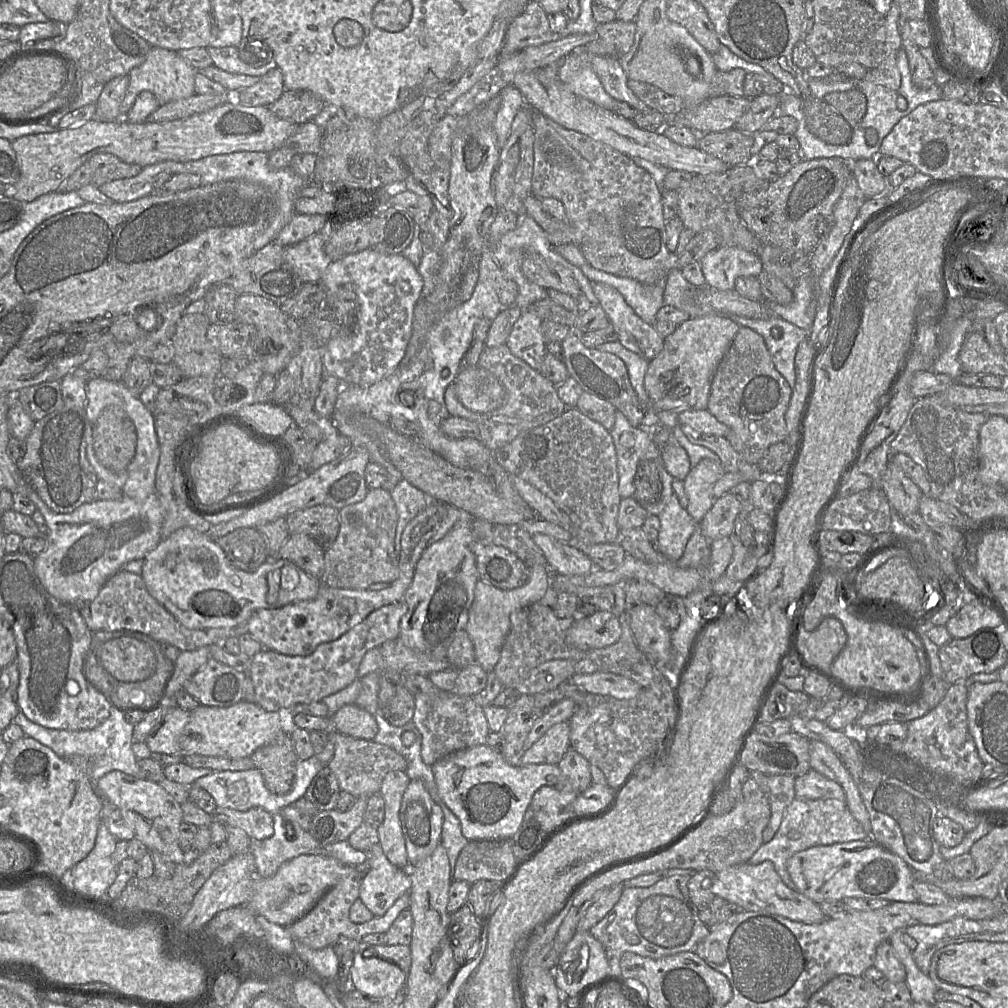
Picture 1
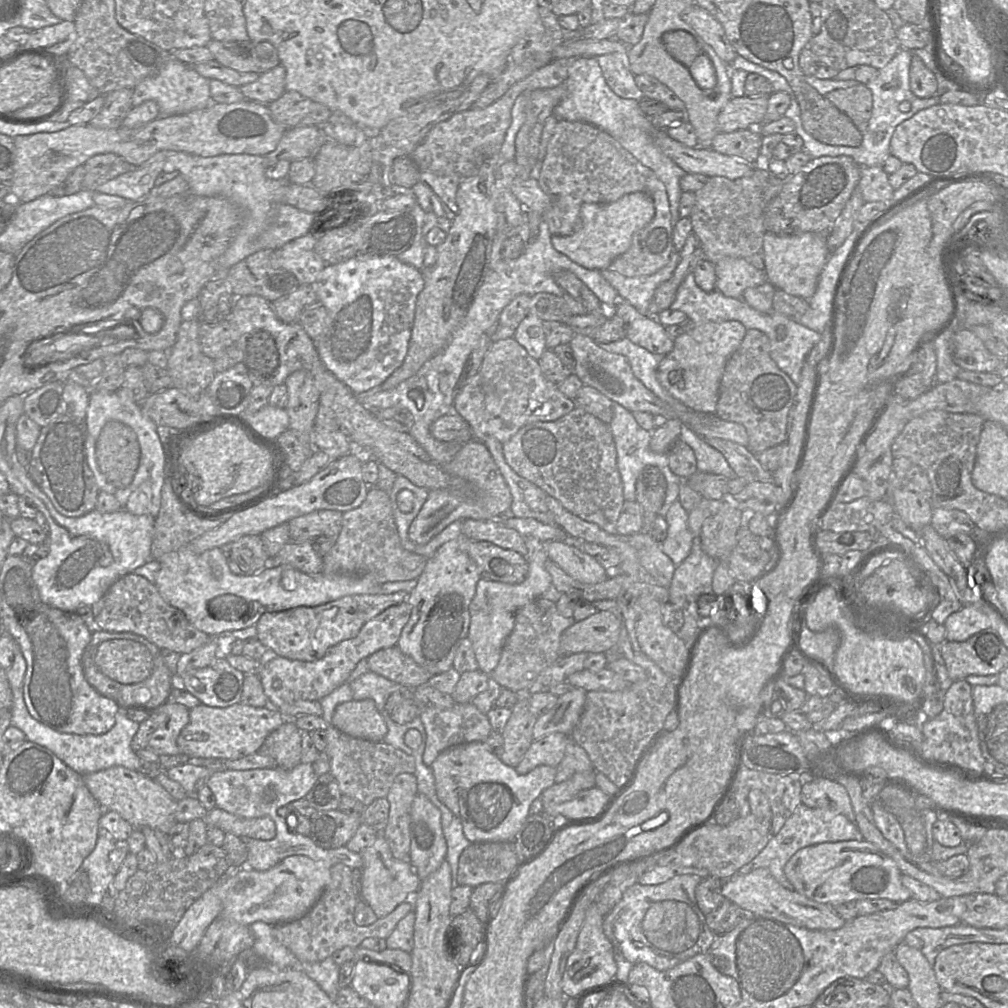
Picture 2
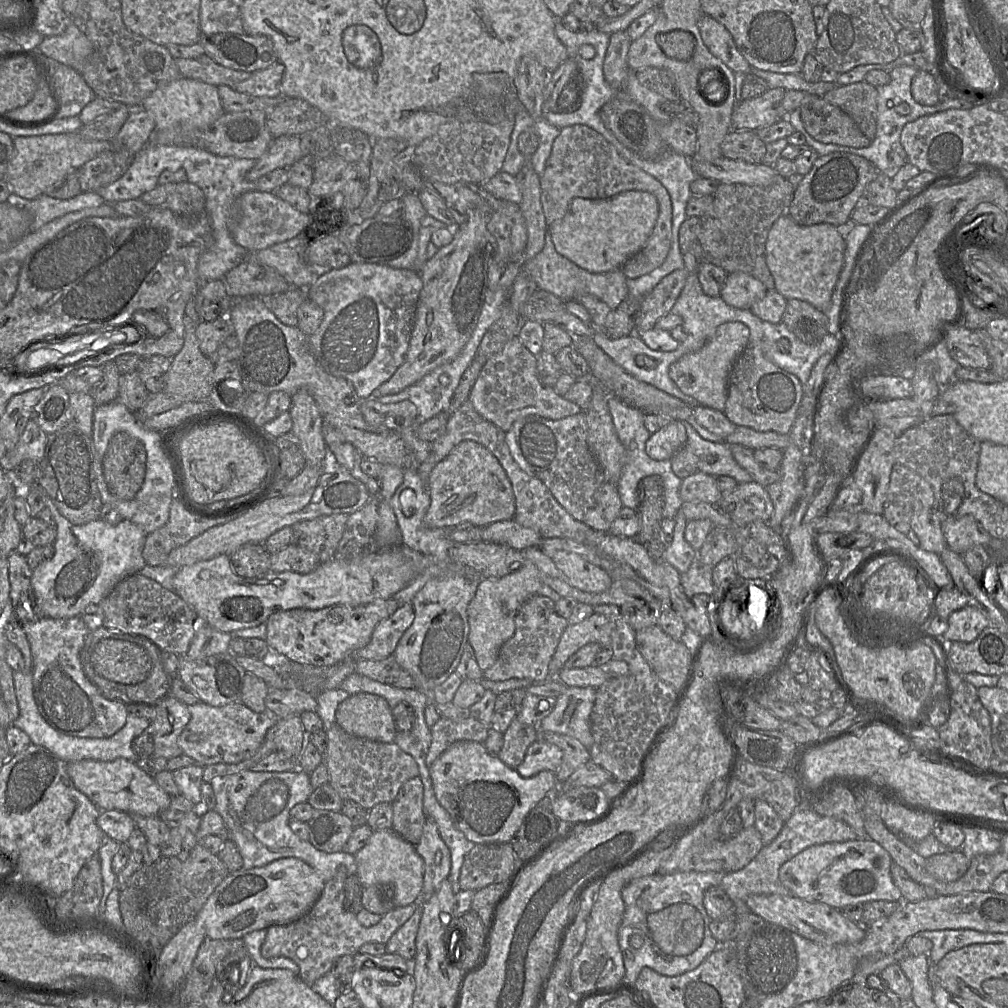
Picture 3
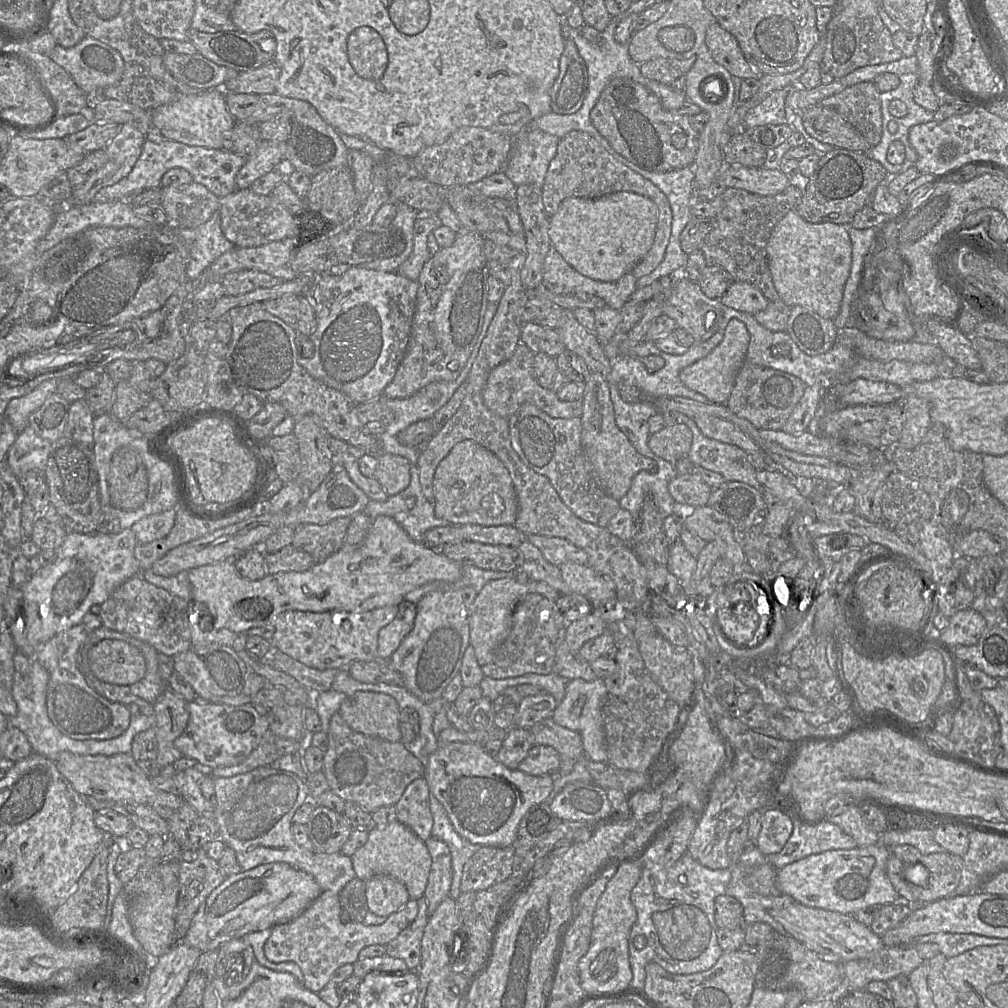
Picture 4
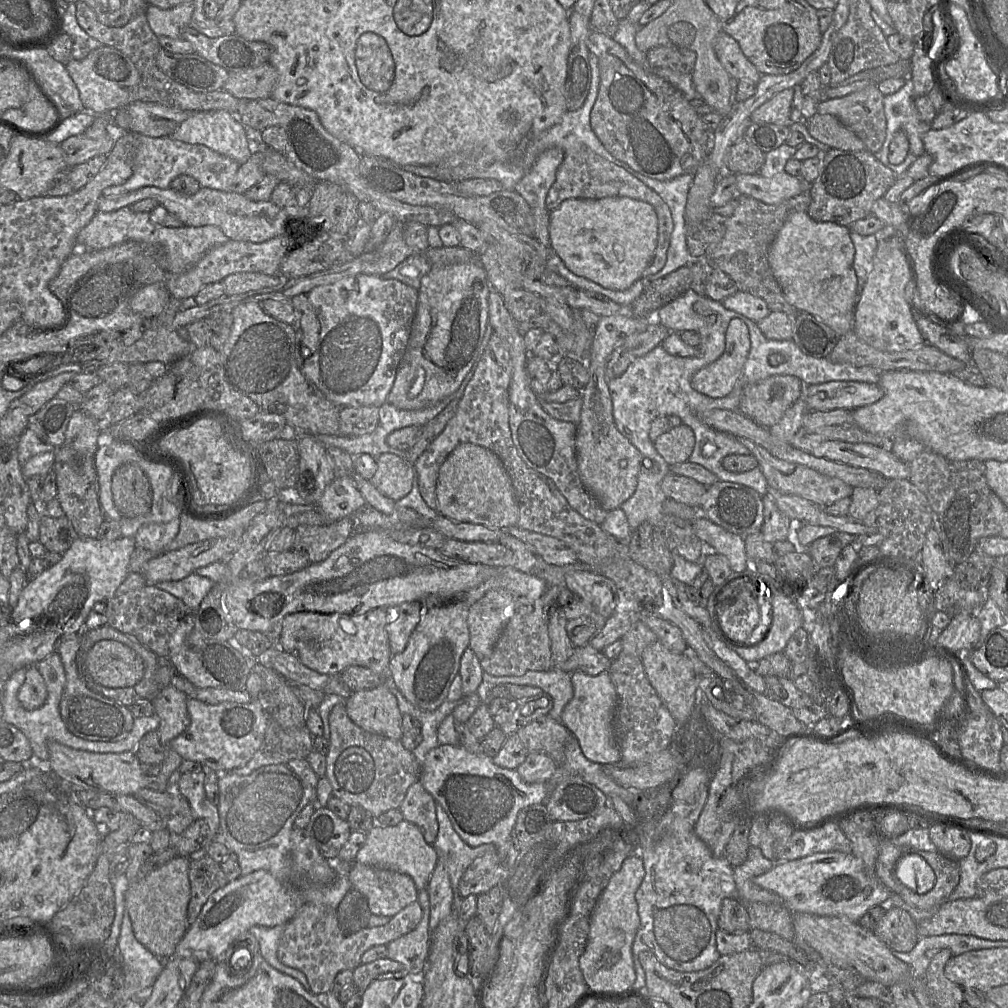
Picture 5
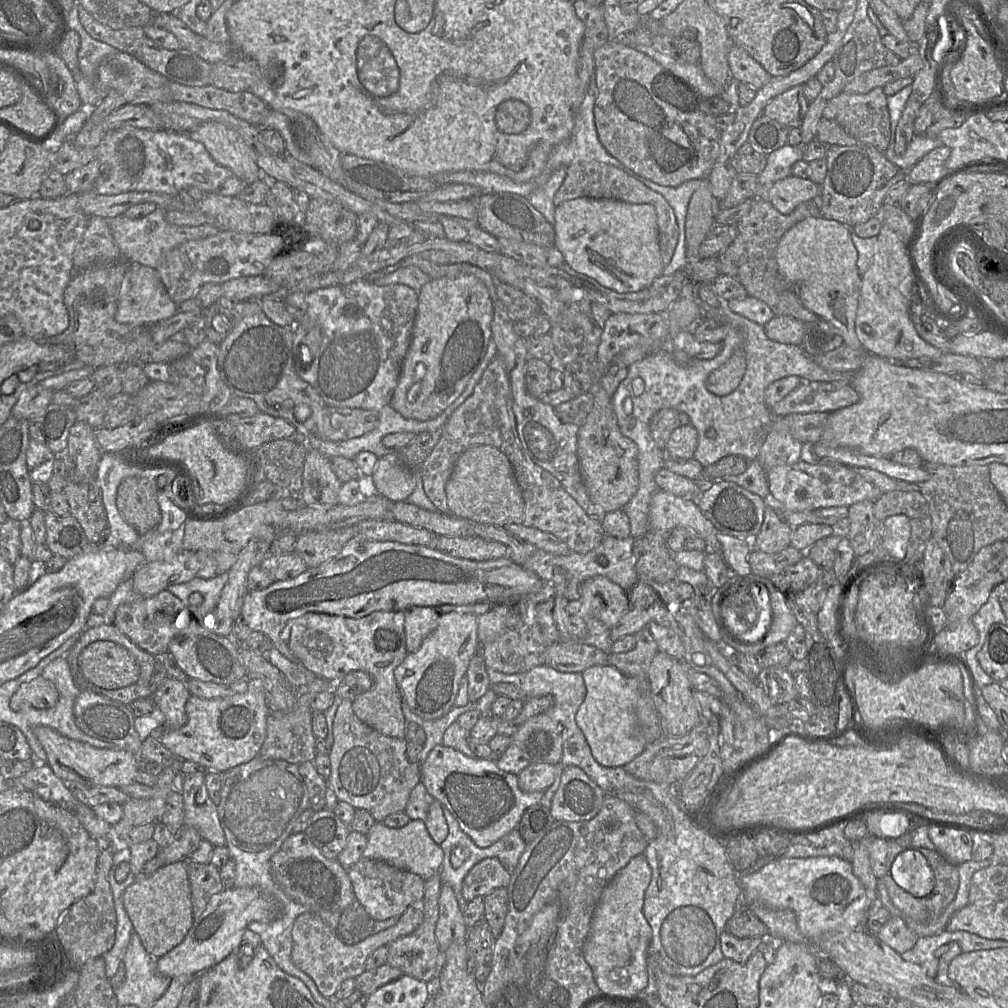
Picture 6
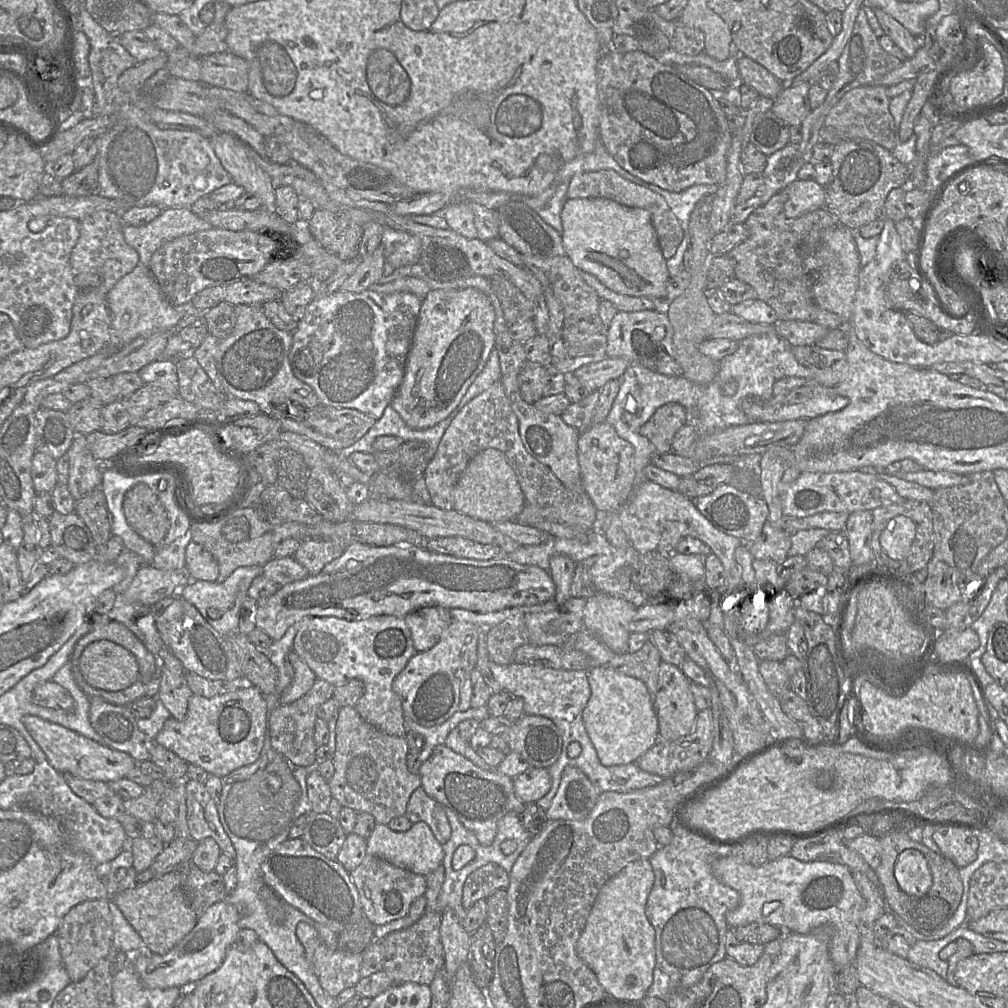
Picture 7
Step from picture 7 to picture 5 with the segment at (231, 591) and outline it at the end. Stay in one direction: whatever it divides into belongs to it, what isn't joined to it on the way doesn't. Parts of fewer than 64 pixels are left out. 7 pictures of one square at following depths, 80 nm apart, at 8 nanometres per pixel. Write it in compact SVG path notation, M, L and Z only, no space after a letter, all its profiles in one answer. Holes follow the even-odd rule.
M195 572L178 581L162 581L156 584L159 589L181 599L192 611L197 611L203 598L211 591L214 583Z

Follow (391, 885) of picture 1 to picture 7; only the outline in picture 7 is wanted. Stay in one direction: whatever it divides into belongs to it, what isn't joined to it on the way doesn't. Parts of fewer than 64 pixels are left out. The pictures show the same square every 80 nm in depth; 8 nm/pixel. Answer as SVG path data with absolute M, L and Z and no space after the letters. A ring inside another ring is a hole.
M417 822L405 832L393 831L385 824L378 824L367 839L367 855L377 856L391 864L410 870L415 874L427 876L440 866L444 859L442 845L436 840L430 827L424 822Z

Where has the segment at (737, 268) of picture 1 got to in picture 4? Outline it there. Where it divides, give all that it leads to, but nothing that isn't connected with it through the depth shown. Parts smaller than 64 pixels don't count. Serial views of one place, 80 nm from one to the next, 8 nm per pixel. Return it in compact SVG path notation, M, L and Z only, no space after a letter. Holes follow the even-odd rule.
M733 281L720 302L734 310L755 315L764 310L769 301L762 292L746 282Z

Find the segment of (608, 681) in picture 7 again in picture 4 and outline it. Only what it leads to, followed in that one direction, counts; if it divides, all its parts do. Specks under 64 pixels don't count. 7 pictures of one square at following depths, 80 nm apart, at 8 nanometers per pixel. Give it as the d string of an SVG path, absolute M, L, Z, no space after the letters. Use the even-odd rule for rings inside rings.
M577 678L570 680L567 683L563 700L556 706L551 717L556 724L580 734L584 755L595 762L607 761L602 714L606 695L607 689L604 679L597 678L594 681L585 681Z

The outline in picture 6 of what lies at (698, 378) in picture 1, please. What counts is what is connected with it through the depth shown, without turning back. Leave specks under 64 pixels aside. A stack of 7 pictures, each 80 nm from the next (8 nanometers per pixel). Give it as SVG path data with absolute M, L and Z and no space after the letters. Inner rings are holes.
M735 348L731 357L721 367L709 374L706 388L716 396L727 396L736 390L746 370L745 352Z

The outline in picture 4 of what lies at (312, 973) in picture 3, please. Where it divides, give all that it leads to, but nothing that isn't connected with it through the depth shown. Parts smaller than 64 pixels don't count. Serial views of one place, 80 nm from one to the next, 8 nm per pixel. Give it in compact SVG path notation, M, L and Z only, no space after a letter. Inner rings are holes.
M322 891L296 919L271 928L271 935L264 944L264 954L273 963L296 963L303 973L304 987L318 993L328 984L337 968L354 964L360 951L367 946L386 946L415 920L417 914L417 901L409 900L400 910L389 915L381 925L366 926L359 922L342 922L339 894Z

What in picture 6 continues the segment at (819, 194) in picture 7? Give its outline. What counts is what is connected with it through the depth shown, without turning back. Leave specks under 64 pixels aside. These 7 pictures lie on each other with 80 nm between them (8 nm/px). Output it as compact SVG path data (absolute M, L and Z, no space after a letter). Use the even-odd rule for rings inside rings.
M789 176L777 181L768 191L760 192L760 185L754 198L770 202L782 214L790 214L802 202L815 199L820 194L820 185L810 179Z

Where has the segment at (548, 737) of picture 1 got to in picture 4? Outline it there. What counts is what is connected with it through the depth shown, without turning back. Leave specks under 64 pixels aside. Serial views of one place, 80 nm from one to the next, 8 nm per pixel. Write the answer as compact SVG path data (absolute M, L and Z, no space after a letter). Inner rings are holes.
M533 745L518 770L532 776L556 775L560 767L560 755L556 749L546 745Z

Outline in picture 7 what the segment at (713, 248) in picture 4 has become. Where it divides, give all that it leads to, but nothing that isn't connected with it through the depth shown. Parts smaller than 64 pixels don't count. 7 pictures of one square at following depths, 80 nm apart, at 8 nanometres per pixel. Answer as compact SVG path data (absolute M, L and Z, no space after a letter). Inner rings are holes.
M786 191L772 196L744 222L748 238L732 249L729 255L735 262L735 278L754 288L758 299L771 306L779 320L798 320L823 325L829 329L842 327L842 319L819 307L812 294L813 280L804 267L804 257L813 255L821 232L842 225L826 208L819 208L798 218L788 218L784 211Z

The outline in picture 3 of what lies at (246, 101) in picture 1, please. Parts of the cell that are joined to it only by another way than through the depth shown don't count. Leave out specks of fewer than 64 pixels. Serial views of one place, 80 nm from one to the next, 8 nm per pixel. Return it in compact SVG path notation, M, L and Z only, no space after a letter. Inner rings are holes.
M277 61L266 69L251 73L251 76L233 86L240 92L257 97L277 97L281 94L281 82L285 66Z

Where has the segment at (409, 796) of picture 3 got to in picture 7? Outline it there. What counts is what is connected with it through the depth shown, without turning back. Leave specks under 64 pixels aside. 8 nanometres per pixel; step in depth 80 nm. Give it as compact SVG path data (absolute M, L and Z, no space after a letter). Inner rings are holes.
M422 786L411 795L406 816L414 824L426 823L436 840L443 846L451 837L451 826L444 811L444 805L427 795Z

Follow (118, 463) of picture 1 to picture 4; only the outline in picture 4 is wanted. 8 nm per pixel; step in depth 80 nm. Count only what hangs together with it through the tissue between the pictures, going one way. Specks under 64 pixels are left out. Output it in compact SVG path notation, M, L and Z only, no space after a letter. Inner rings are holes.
M122 446L112 455L108 473L108 488L112 503L122 510L136 510L148 494L145 463L132 446Z

